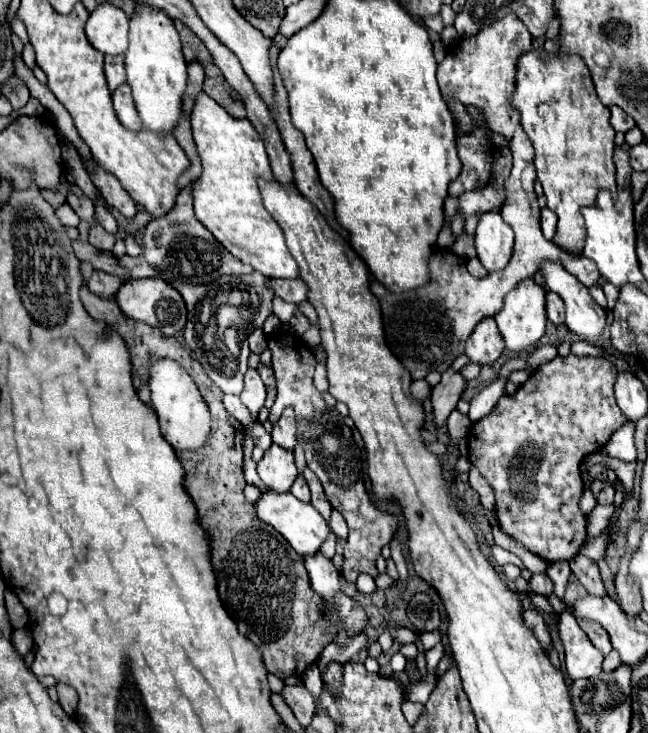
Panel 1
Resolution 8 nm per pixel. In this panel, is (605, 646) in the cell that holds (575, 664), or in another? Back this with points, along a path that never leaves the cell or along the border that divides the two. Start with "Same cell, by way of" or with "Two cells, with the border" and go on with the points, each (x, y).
Two cells, with the border (577, 619), (580, 628), (584, 630), (590, 642), (605, 657)

